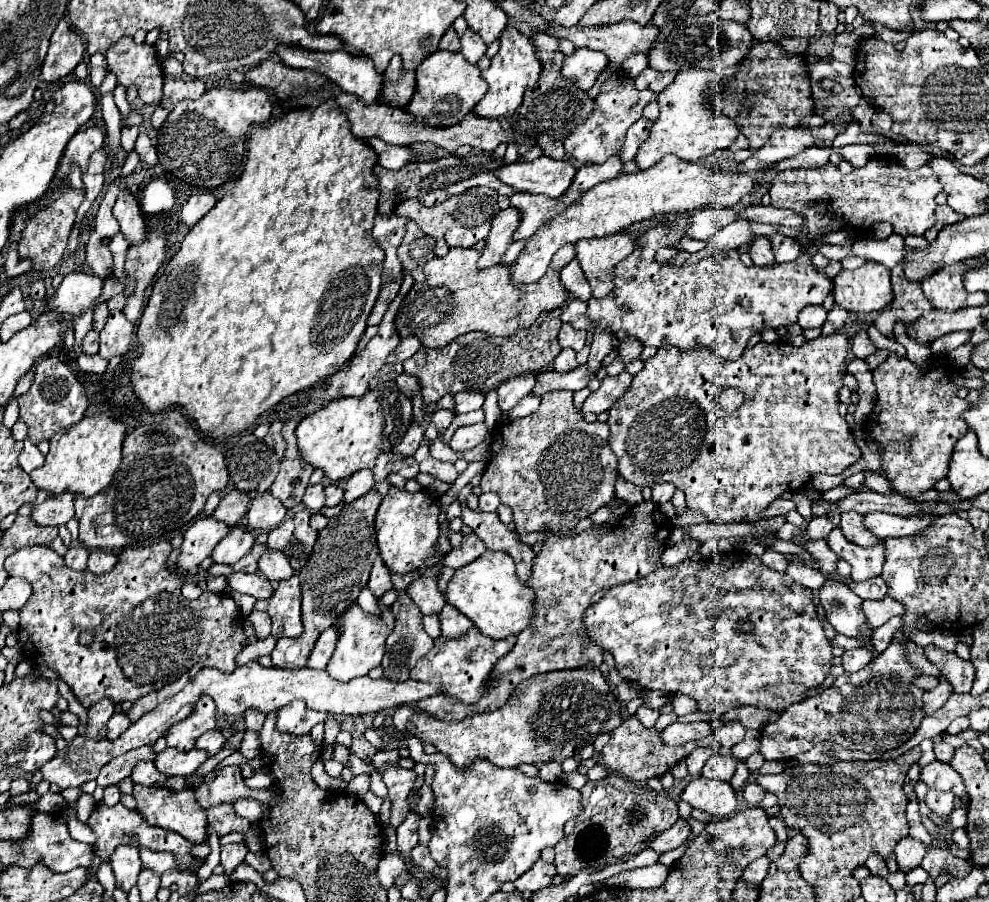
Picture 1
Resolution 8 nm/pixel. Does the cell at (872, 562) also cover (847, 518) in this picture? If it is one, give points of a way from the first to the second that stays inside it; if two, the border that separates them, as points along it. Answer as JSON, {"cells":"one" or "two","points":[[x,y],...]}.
{"cells":"two","points":[[839,526],[845,538],[849,542],[857,544],[857,546],[870,548],[881,543]]}

